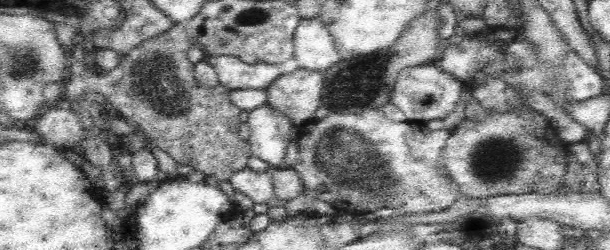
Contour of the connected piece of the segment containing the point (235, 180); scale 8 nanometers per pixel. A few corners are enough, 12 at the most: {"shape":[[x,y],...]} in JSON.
{"shape":[[246,167],[232,174],[235,191],[254,204],[274,202],[271,175]]}

